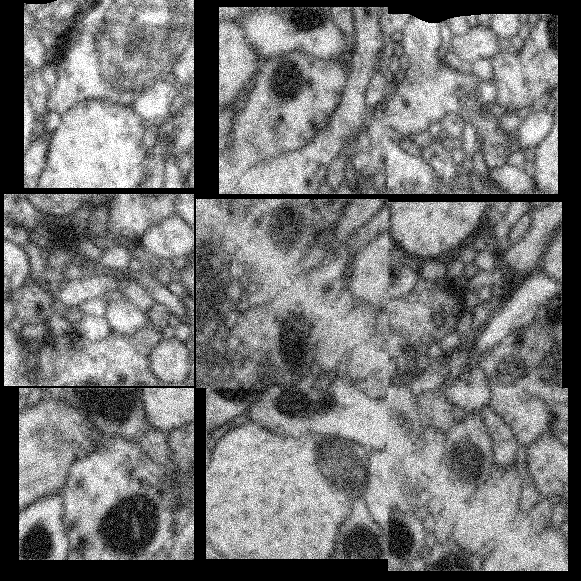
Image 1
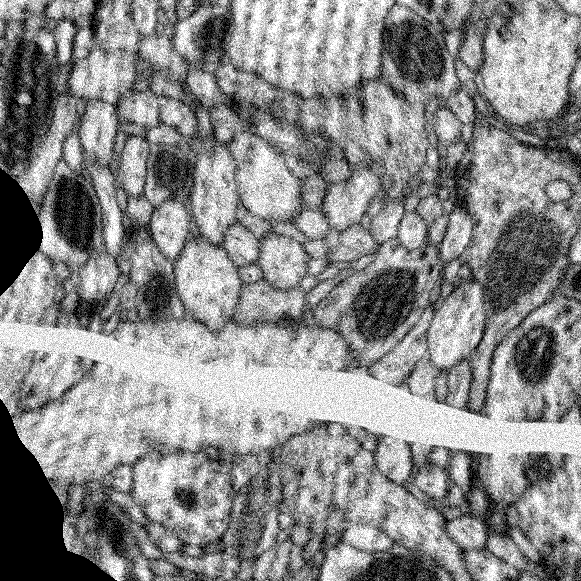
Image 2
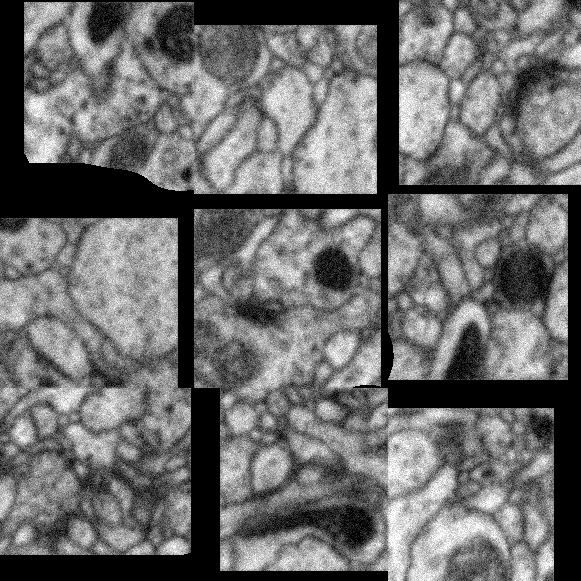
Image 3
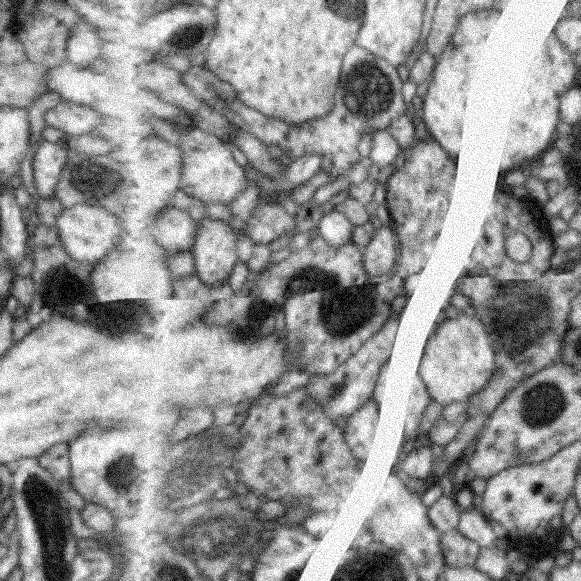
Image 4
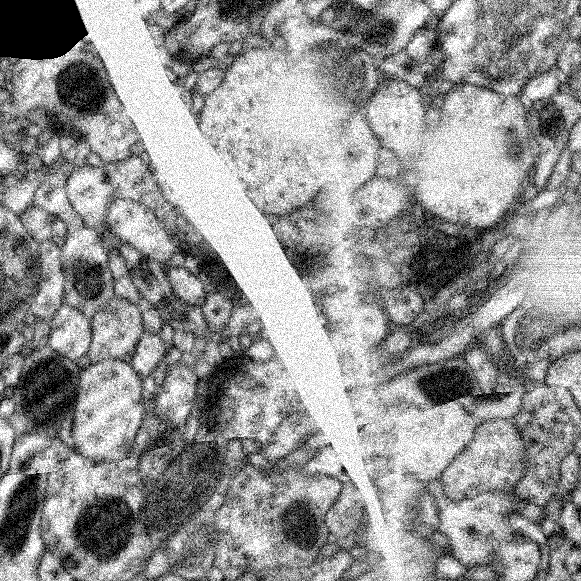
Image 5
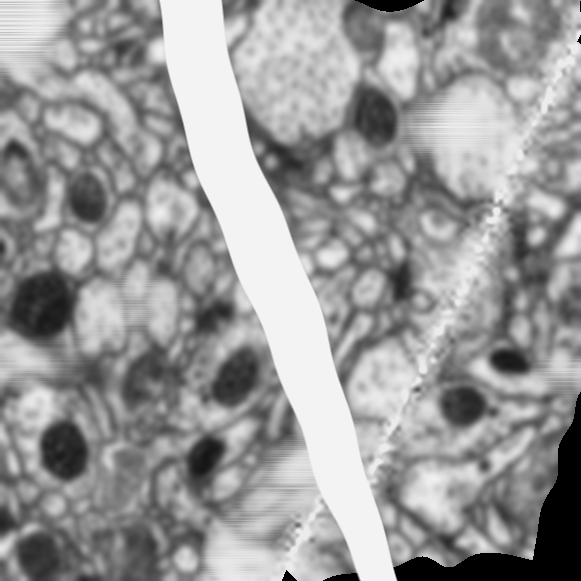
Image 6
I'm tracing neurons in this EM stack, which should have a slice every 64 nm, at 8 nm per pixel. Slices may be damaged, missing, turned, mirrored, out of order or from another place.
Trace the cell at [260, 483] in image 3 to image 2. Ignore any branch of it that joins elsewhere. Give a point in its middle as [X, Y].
[457, 238]

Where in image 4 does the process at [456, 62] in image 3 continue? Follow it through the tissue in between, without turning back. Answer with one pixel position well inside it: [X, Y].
[175, 230]

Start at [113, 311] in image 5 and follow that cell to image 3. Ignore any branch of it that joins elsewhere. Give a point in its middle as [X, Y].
[424, 33]

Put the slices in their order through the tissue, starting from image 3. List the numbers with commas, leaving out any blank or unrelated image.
3, 5, 1, 6, 4, 2

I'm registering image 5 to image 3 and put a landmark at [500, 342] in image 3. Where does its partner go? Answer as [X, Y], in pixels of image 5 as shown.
[21, 460]

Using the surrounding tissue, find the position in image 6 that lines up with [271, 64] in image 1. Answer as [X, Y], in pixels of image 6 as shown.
[446, 384]

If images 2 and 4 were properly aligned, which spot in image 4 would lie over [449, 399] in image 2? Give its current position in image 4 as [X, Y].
[442, 428]

